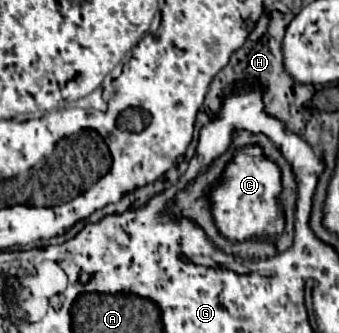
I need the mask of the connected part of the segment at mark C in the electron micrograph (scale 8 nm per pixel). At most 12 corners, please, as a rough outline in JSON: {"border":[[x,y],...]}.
{"border":[[242,148],[208,190],[230,240],[276,238],[280,170]]}

